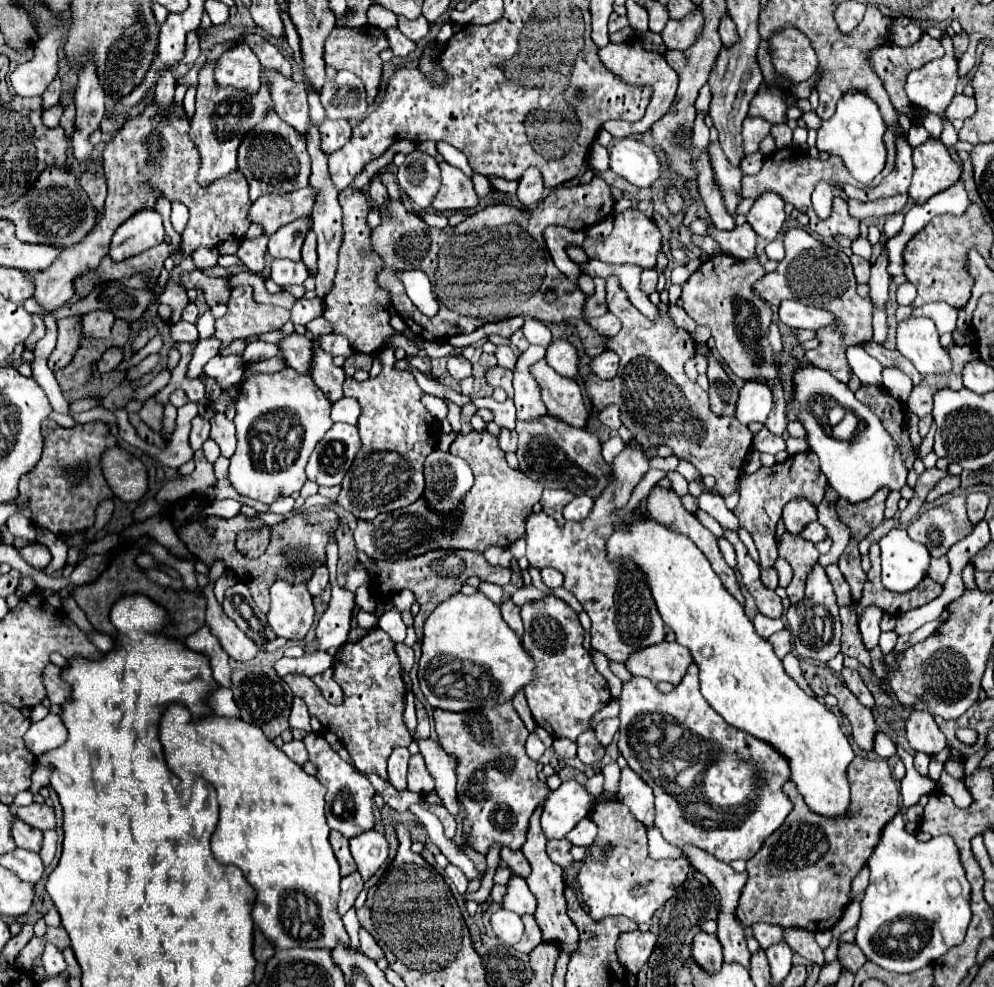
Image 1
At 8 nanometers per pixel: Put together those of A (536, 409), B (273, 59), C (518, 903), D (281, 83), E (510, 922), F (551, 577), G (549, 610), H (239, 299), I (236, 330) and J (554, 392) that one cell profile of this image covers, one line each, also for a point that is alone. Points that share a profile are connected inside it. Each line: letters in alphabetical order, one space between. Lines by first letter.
A
B
C
D
E
F
G
H I
J

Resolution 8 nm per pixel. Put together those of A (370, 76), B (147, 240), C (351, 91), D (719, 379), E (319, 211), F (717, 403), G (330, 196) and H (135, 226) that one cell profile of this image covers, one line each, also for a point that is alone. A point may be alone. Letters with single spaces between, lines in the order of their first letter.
A
B H
C
D F
E G

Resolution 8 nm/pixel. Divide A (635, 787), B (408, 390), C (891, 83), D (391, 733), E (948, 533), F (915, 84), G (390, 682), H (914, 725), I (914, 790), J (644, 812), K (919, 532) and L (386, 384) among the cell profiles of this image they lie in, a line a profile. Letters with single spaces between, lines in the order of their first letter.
A J
B L
C
D G
E K
F
H
I

